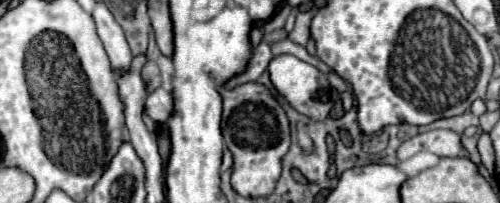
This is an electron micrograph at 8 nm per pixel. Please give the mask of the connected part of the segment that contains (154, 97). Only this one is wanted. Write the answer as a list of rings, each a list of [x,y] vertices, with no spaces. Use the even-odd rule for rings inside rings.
[[[157,88],[147,94],[145,114],[155,122],[165,122],[173,110],[173,96],[167,88]]]

